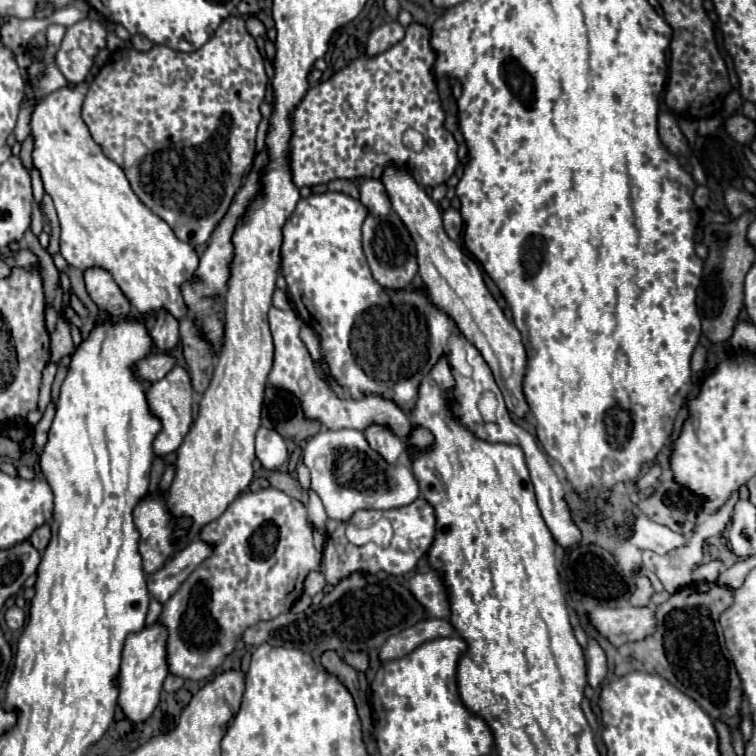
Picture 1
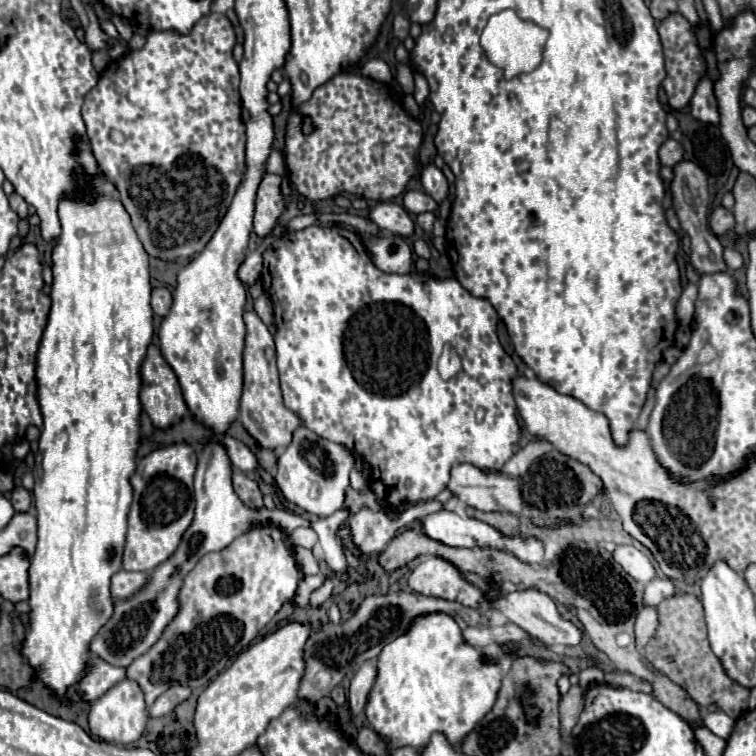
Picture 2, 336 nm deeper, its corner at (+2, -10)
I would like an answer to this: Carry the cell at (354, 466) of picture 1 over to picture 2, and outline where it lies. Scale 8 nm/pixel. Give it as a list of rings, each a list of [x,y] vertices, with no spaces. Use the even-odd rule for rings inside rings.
[[[300,426],[290,446],[278,456],[276,484],[288,502],[304,508],[310,514],[326,518],[344,506],[346,488],[350,486],[348,474],[352,466],[354,454],[346,446],[320,438],[306,426]]]

